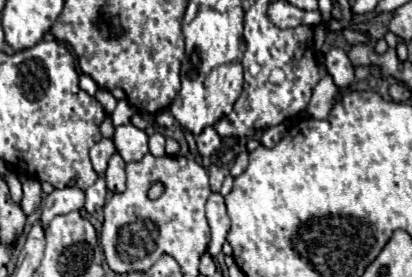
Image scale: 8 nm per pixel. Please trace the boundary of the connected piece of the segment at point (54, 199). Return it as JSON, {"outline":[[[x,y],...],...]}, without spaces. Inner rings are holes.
{"outline":[[[62,188],[54,190],[46,196],[40,212],[40,224],[44,224],[44,230],[48,228],[50,220],[58,214],[68,214],[72,210],[80,210],[84,206],[84,192],[80,188]]]}

